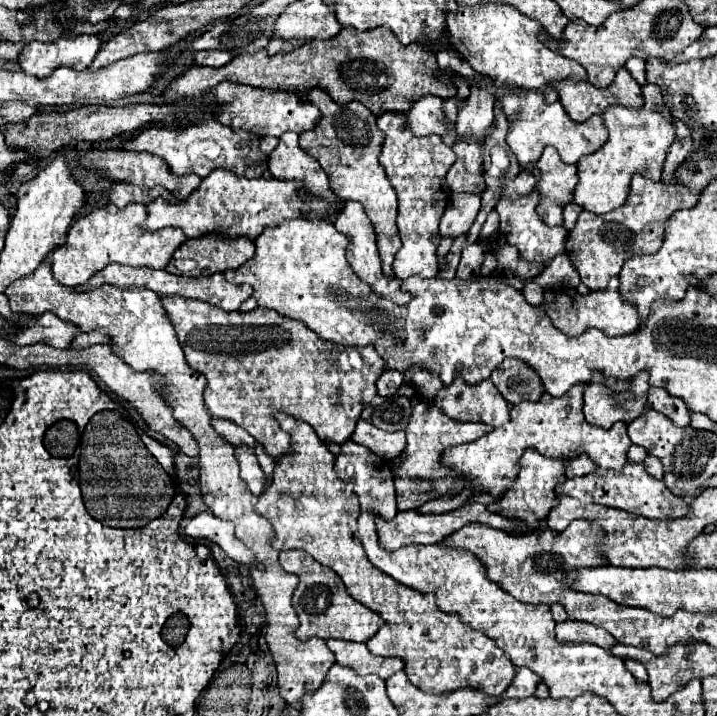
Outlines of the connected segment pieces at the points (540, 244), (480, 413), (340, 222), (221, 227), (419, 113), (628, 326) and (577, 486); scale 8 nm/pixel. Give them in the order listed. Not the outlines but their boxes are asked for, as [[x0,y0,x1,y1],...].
[[494,190,566,265],[432,379,510,427],[334,201,410,305],[144,167,302,239],[404,95,454,135],[540,277,638,337],[556,463,688,519]]

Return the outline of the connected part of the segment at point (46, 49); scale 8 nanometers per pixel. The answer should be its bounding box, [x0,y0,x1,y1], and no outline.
[18,35,98,77]

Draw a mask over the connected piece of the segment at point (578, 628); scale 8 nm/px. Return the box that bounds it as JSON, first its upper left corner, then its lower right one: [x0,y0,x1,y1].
[556,621,616,649]

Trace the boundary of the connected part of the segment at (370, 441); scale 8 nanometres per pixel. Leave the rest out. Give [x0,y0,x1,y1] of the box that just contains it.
[350,419,406,461]

